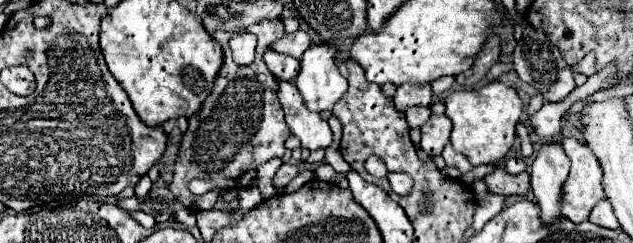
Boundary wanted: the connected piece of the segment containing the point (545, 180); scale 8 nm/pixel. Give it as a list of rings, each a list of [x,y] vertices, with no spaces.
[[[559,140],[547,142],[537,152],[531,166],[531,188],[541,206],[541,220],[551,224],[561,218],[561,188],[567,180],[571,160]]]

